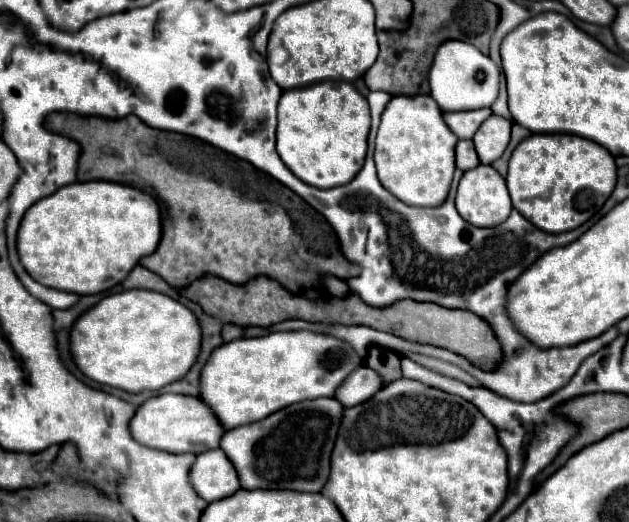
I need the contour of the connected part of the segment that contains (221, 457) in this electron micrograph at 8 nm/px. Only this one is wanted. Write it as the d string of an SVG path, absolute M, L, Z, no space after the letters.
M221 449L197 455L189 471L189 483L207 503L225 499L239 489L237 473Z

